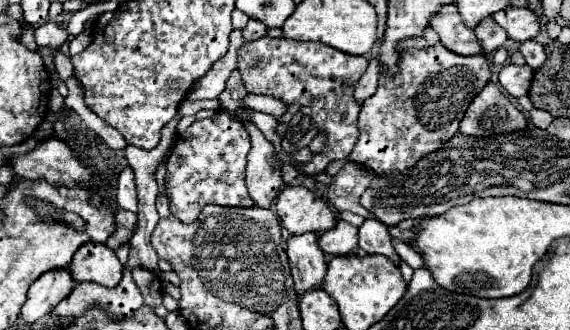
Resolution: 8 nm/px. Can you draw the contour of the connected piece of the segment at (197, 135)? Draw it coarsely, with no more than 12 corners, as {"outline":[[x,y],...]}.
{"outline":[[218,110],[166,158],[170,212],[190,224],[204,204],[242,198],[250,136]]}

